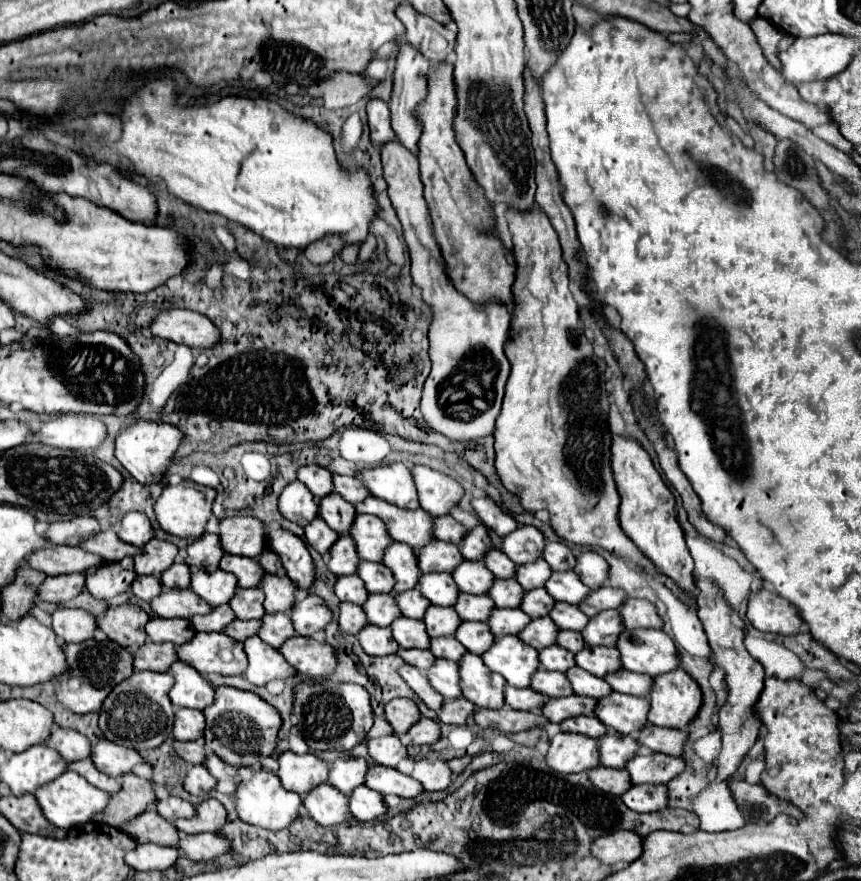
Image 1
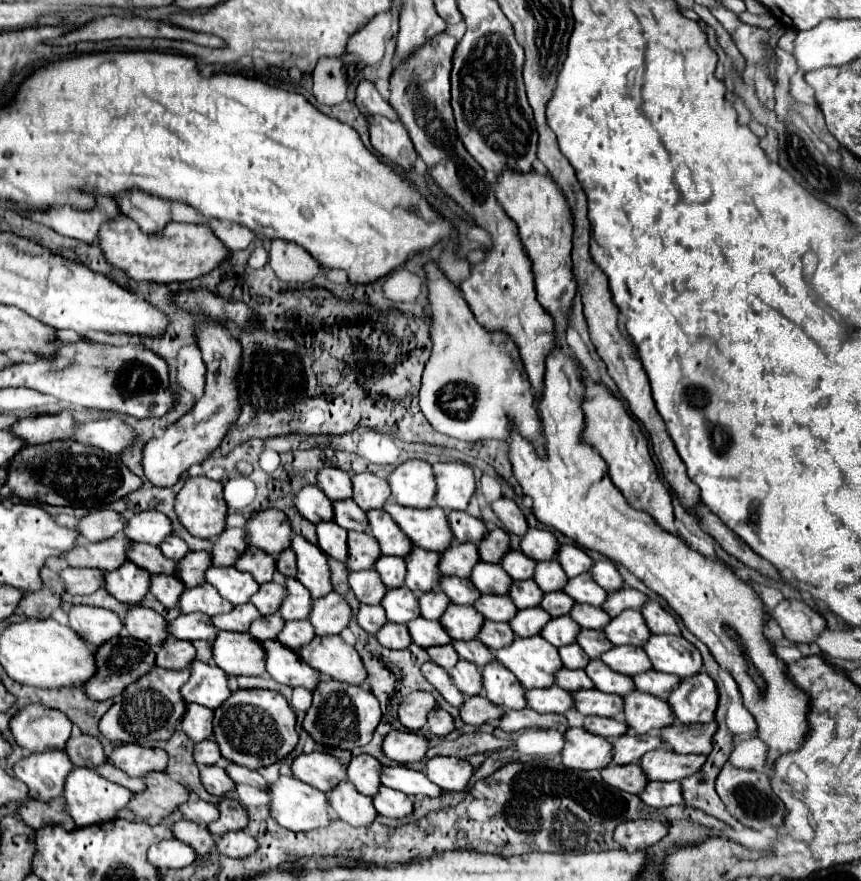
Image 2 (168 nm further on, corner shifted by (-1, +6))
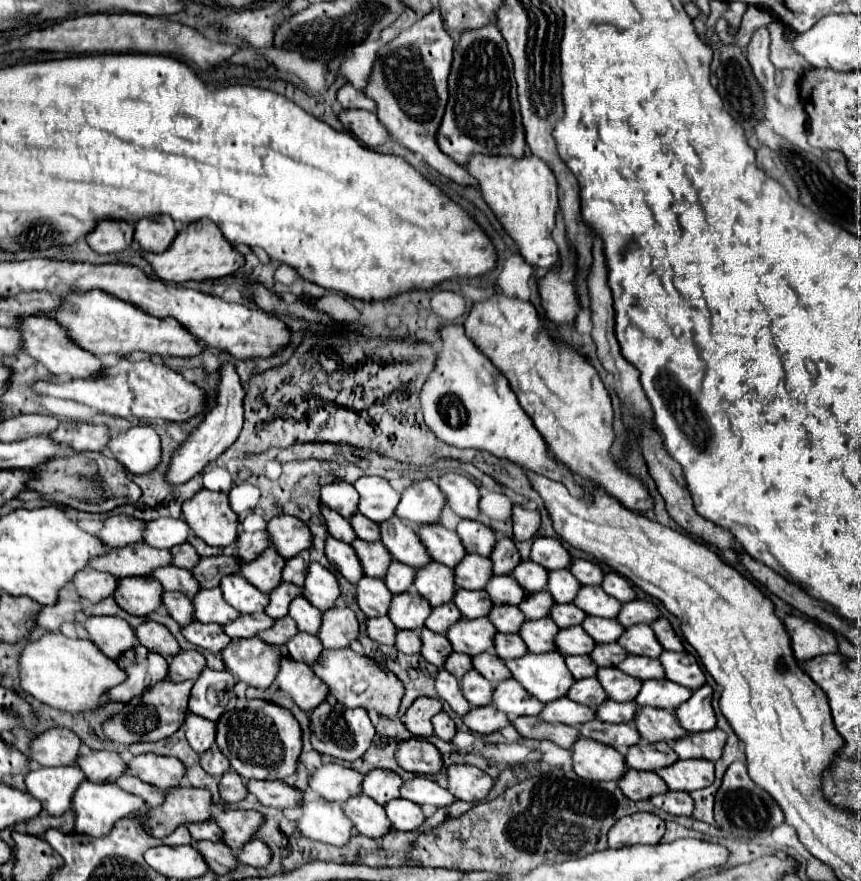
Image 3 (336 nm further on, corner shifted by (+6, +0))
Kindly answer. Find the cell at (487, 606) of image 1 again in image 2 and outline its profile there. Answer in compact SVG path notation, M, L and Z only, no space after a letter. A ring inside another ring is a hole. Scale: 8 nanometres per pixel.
M483 594L475 600L473 604L479 614L483 614L485 620L495 620L495 622L507 622L511 620L511 614L515 614L515 604L507 596L493 596L493 594Z

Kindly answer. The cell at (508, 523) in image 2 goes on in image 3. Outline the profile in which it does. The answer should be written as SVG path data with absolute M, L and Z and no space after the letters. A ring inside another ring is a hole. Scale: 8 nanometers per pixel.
M514 506L514 540L524 542L532 540L540 528L540 512L538 510L526 510L522 506Z

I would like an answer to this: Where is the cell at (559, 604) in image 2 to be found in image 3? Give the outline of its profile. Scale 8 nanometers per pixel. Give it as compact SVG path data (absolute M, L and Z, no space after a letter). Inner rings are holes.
M556 604L550 612L550 618L560 626L560 628L570 628L582 624L588 616L584 610L580 610L576 604Z

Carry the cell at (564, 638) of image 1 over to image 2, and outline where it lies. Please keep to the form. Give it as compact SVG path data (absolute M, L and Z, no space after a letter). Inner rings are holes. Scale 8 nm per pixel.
M587 628L579 630L577 644L587 652L589 658L597 658L599 654L603 654L603 650L609 650L613 646L611 642L607 642L601 630L587 630Z

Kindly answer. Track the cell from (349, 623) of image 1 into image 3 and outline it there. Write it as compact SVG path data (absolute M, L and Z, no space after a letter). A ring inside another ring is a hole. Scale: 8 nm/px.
M380 616L380 618L370 618L368 620L368 636L380 644L388 644L392 646L396 642L396 626L392 624L392 620L388 616Z

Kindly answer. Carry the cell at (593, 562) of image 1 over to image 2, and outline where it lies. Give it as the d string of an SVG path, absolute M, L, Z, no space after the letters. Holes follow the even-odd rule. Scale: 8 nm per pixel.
M603 558L603 560L593 562L589 574L591 574L593 580L595 580L599 586L603 586L607 592L619 590L619 586L623 586L623 578L621 578L621 574L615 570L615 564L613 564L609 558Z

